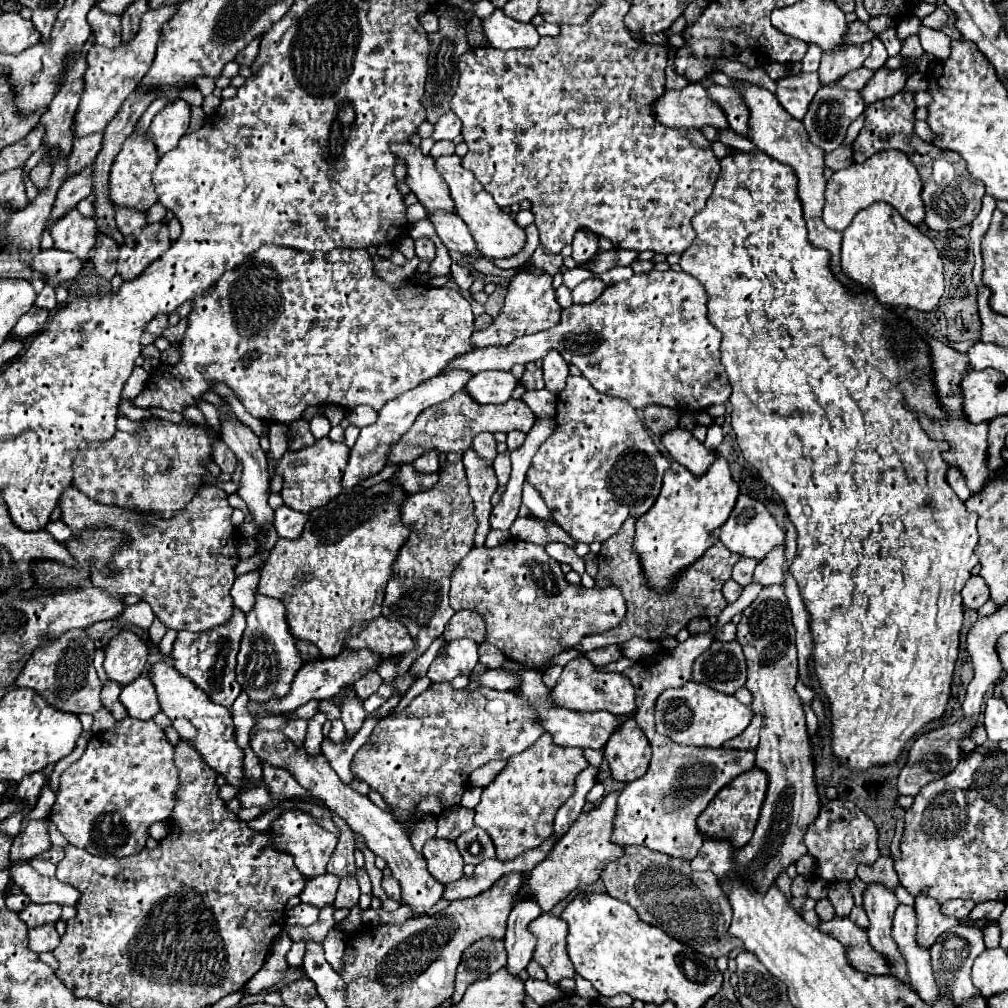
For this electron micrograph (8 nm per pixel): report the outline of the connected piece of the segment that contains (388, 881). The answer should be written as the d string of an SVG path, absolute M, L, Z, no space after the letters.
M392 876L382 878L382 888L384 888L384 892L386 892L392 900L400 902L400 884L396 882L396 878L392 878Z

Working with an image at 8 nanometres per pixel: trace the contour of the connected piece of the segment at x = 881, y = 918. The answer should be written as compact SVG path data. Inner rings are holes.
M868 884L864 890L864 910L870 918L870 926L868 926L868 938L870 944L874 946L874 950L884 952L884 956L892 962L892 974L908 984L908 970L904 966L904 958L900 958L900 952L896 950L896 944L892 942L890 936L890 928L892 928L892 914L896 910L900 902L896 900L894 892L880 884Z

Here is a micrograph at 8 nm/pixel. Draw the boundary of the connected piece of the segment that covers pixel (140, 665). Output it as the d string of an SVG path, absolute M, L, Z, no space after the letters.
M122 630L110 640L104 660L104 670L110 680L120 684L134 682L148 662L148 646L130 630Z

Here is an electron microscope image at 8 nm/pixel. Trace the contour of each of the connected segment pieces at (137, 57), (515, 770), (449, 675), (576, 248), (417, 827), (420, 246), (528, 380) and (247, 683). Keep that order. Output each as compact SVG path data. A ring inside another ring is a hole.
M164 4L164 6L158 6L156 10L150 8L140 18L140 28L128 42L120 42L120 46L116 46L116 48L106 48L106 46L94 44L88 50L88 54L86 54L88 70L84 74L86 86L84 86L82 100L80 100L76 118L74 118L76 120L76 136L94 134L94 132L106 128L108 122L116 116L122 102L136 90L136 86L140 84L140 80L152 66L152 60L156 54L156 44L162 36L162 28L176 14L176 10L178 10L176 4Z
M544 732L528 750L508 758L506 768L482 790L474 818L474 824L490 834L500 860L512 860L524 850L540 846L552 834L554 814L564 800L572 796L574 778L586 766L588 762L580 748L558 746L548 732ZM530 808L538 808L538 814L530 814Z
M470 638L446 642L442 654L428 668L428 678L432 682L450 682L460 674L472 674L478 664L478 644Z
M578 230L574 234L574 242L572 242L572 258L576 260L576 264L584 264L586 260L590 260L598 250L598 236L590 230Z
M426 814L418 822L414 822L414 828L412 828L412 834L410 834L410 842L420 852L424 842L428 838L434 838L434 836L436 836L436 816Z
M418 238L416 240L416 256L420 260L434 260L436 244L430 238Z
M528 362L528 364L526 364L526 372L522 374L522 384L524 384L528 390L540 390L540 388L544 388L542 370L540 370L534 362Z
M256 592L254 608L246 614L246 630L242 636L240 652L238 652L238 666L236 666L236 680L240 682L242 690L250 696L250 700L268 700L272 696L284 694L288 690L296 670L304 664L296 658L296 638L290 634L286 624L286 608L282 600L264 596Z

